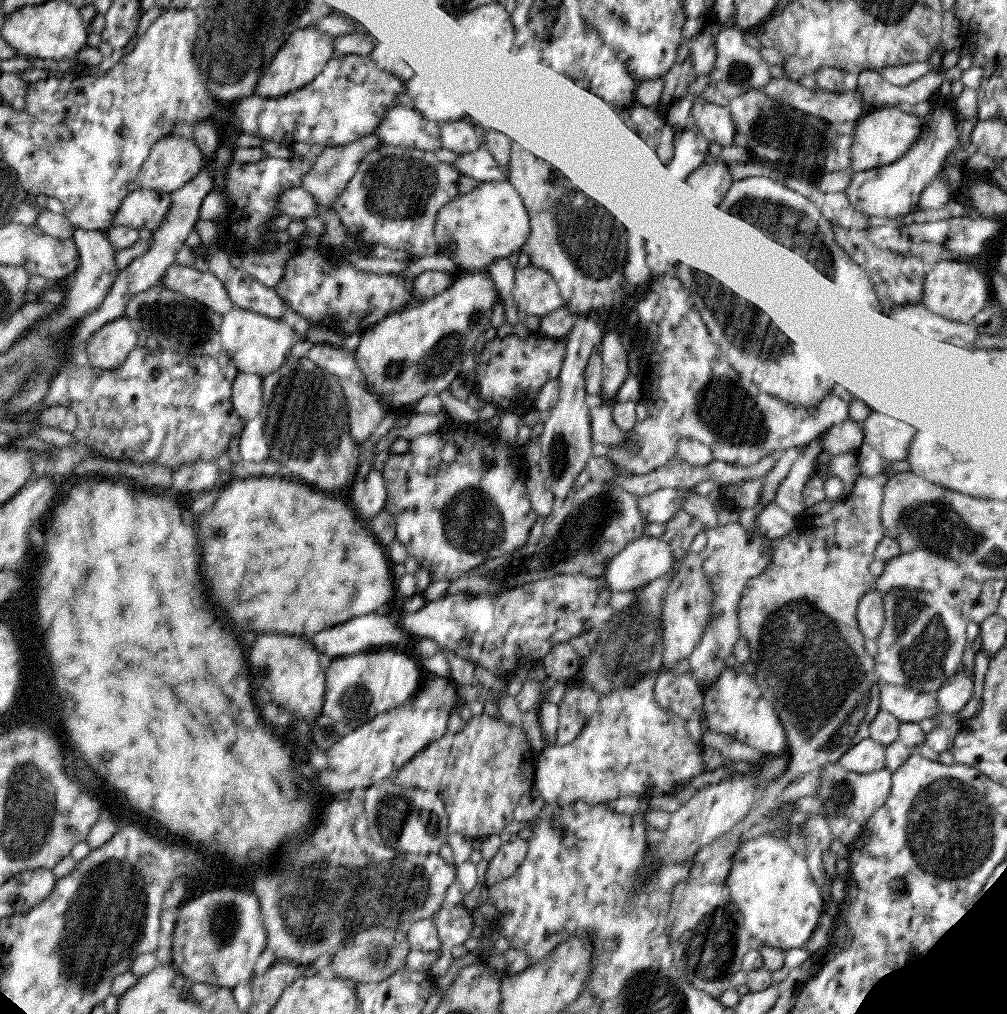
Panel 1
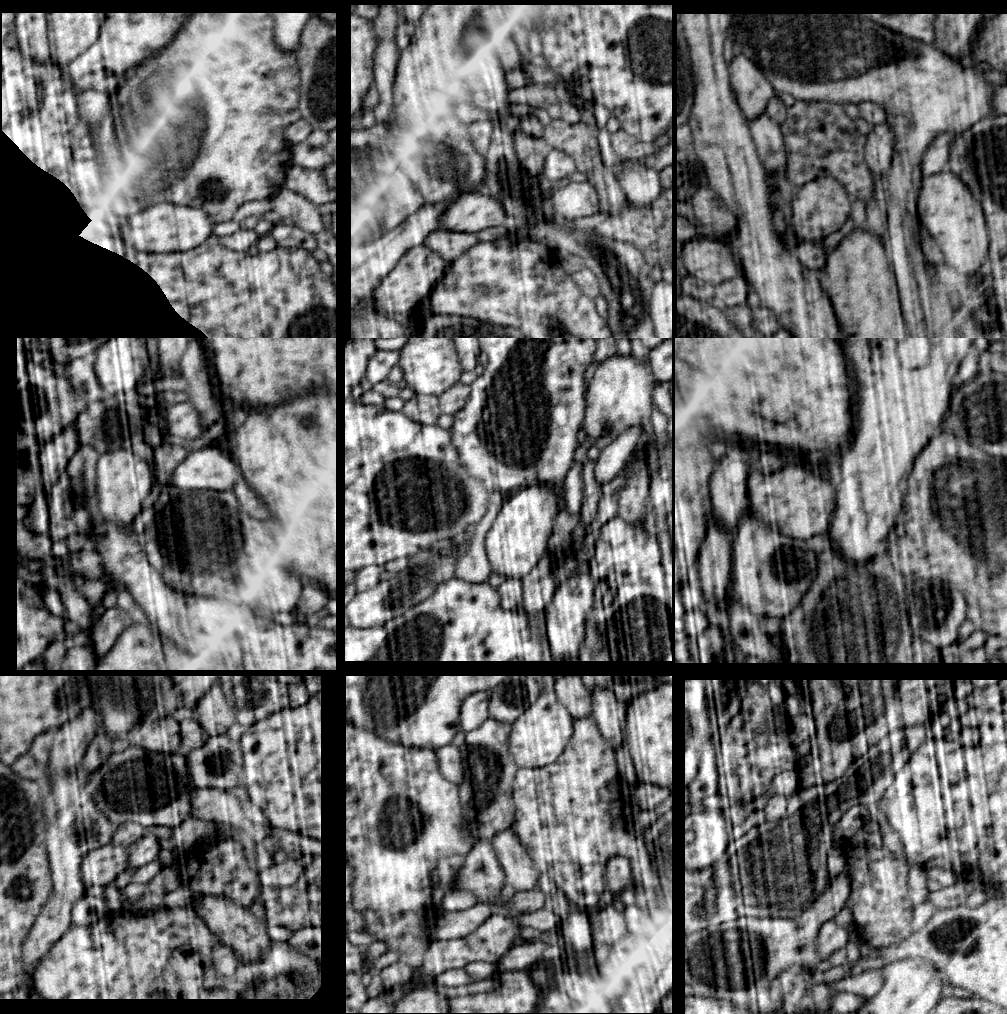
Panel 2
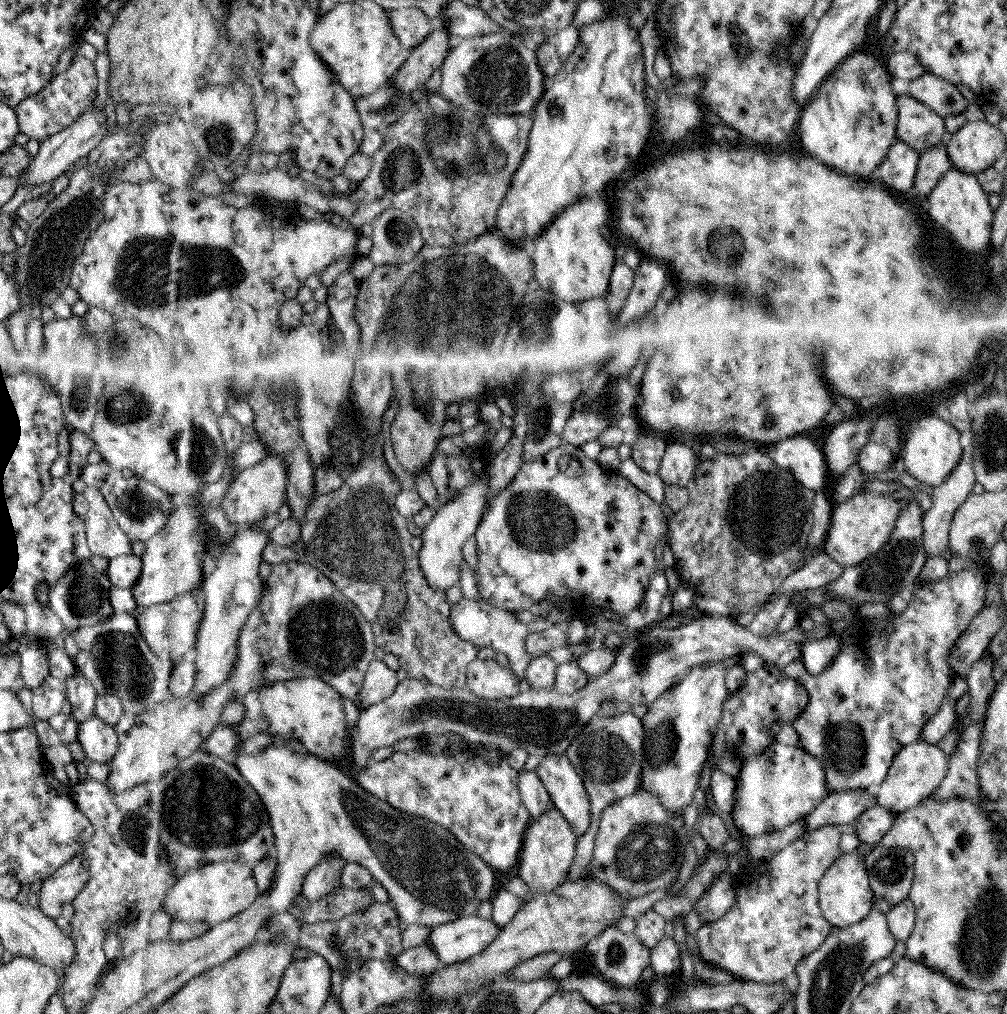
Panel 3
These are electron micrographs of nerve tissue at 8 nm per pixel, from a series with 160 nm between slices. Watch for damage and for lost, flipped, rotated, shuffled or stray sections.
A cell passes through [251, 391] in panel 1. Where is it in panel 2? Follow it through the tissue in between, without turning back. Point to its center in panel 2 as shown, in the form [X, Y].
[210, 468]

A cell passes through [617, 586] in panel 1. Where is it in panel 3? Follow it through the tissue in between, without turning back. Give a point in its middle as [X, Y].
[442, 559]

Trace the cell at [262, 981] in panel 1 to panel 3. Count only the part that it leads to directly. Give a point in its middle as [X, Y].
[414, 27]

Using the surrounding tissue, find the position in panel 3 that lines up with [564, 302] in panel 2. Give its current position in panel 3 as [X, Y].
[439, 770]

